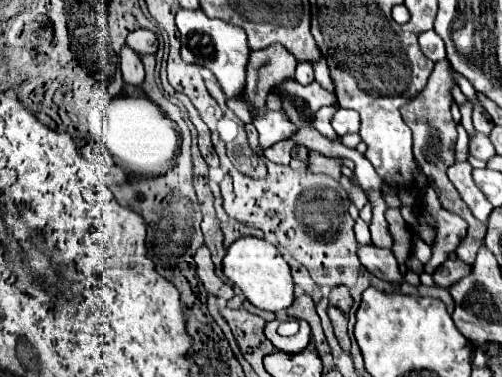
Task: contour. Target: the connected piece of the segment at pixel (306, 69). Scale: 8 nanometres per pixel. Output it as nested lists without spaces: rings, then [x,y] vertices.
[[[299,63],[297,69],[295,69],[295,79],[297,79],[297,83],[301,83],[301,85],[313,83],[313,69],[311,69],[311,63]]]

